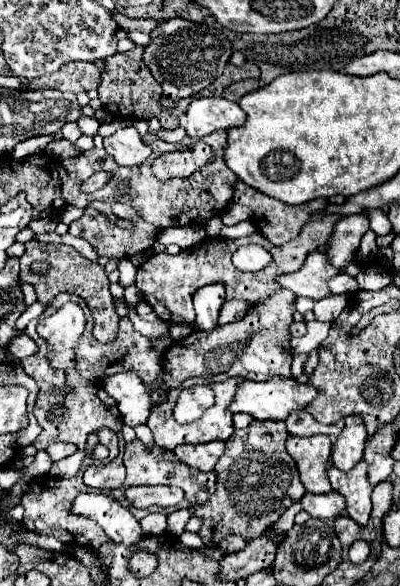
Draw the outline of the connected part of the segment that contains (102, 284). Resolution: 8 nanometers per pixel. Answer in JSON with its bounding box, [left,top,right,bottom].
[19,241,119,343]

